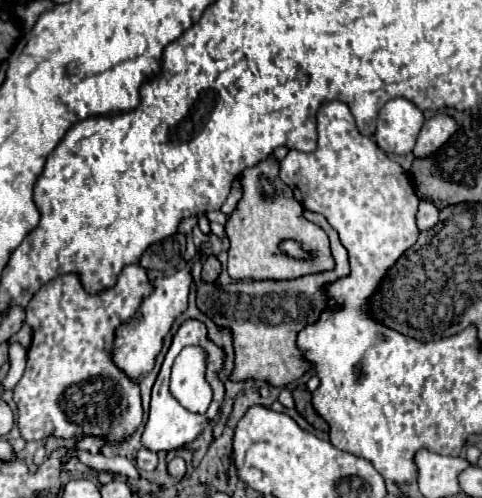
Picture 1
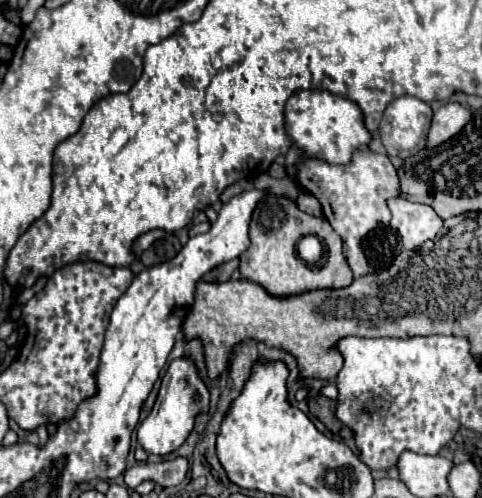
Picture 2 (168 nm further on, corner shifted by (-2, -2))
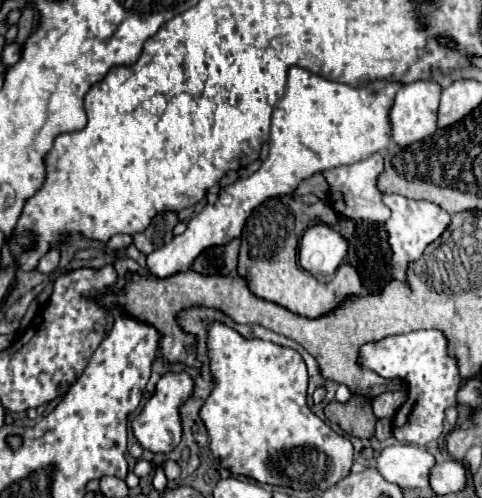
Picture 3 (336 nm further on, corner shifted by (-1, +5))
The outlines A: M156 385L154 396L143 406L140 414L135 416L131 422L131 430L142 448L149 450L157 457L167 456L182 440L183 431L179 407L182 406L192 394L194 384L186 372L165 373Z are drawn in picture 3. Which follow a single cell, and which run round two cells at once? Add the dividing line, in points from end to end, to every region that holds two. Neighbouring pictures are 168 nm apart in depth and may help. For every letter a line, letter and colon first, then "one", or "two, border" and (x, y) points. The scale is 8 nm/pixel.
A: one

